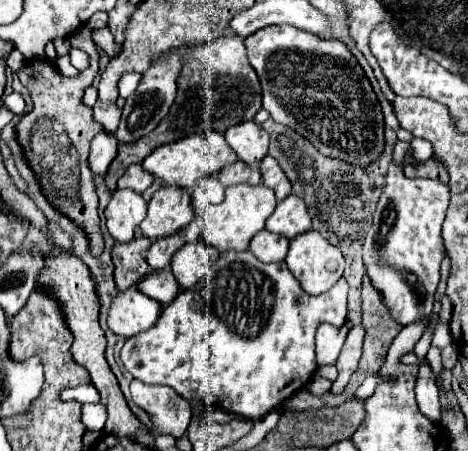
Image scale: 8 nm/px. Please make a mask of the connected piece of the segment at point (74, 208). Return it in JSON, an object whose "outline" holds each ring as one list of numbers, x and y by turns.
{"outline":[[86,25,72,33,72,47,82,49,90,59,88,69,80,71,80,75,74,79,62,77,56,67,46,59,26,61,26,67,18,73,22,85,26,85,32,95,34,111,22,117,22,121,16,125,16,133,22,149,26,151,28,163,42,185,42,193,60,213,68,215,80,227,84,227,92,245,92,253,98,255,104,249,104,243,98,227,98,197,94,193,92,171,88,167,88,149,94,135,102,131,102,125,94,121,92,109,82,103,82,93,86,91,86,87,92,85,94,77,98,75,98,51,94,41,90,39,90,29]]}

